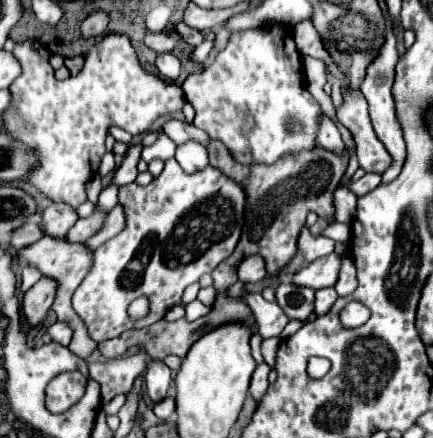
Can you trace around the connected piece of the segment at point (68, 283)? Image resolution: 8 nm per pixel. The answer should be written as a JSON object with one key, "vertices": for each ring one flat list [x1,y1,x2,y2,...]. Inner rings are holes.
{"vertices":[[44,236,40,242,34,242,32,246,24,248,22,250,22,256,24,256,24,262,26,264,32,264,36,266,44,276,48,278,54,278,58,280,58,292,56,292,56,300,54,300,54,312,58,316,60,322,66,322,72,330,74,330,74,338,70,342,70,350,80,356,80,358,86,358,92,354,92,350,98,346,96,342,92,342,88,330,86,330,86,324,78,318,78,314,74,314,72,306,70,306,70,300,72,300,72,294,74,290,80,286,80,282,84,280,84,276,90,272,92,268,92,250,82,244,82,242,68,242,66,238,50,238,50,236]]}

